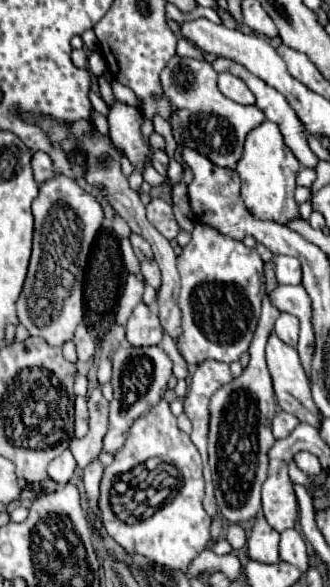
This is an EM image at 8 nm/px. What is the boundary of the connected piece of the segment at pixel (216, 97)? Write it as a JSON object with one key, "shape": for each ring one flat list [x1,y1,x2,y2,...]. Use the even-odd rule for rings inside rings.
{"shape":[[176,55,162,71,160,79,174,107,174,115,170,119,174,139,206,155,218,167,236,167,238,159,242,157,246,135,262,125,266,121,266,115,256,105,240,105,224,97,216,85,218,73,208,61,196,61]]}

